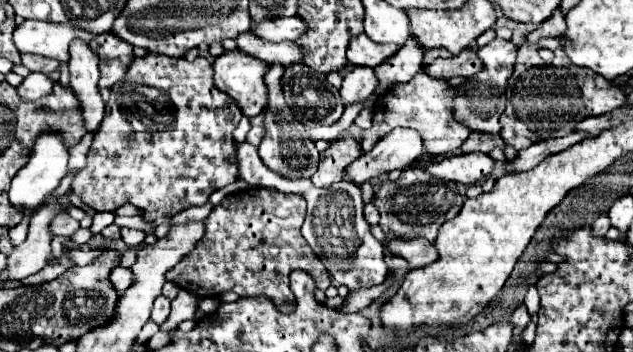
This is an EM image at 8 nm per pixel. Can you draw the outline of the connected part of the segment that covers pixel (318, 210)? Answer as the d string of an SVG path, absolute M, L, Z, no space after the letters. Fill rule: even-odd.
M250 142L238 144L236 156L238 156L240 176L250 186L276 188L280 192L282 190L294 192L294 194L302 194L306 198L308 214L302 224L302 234L338 284L344 284L350 290L358 290L358 288L370 288L370 286L384 282L384 278L388 274L388 266L382 260L384 246L372 236L370 224L364 218L364 200L362 200L360 186L354 186L354 182L348 182L348 180L340 180L334 186L316 188L312 184L312 180L308 180L308 178L296 178L296 180L282 178L280 174L268 170L262 164L262 160L258 158L258 148L252 146ZM342 226L348 226L348 228L342 228ZM336 240L342 240L342 244L334 244Z

